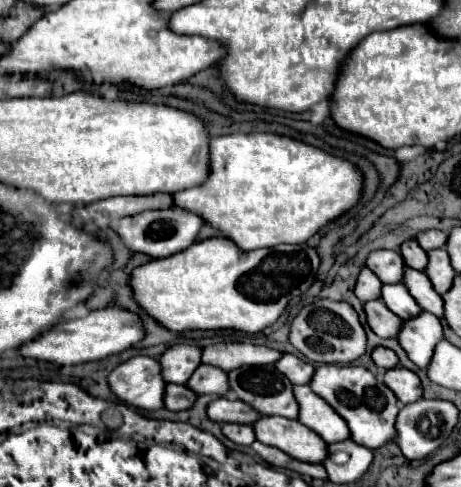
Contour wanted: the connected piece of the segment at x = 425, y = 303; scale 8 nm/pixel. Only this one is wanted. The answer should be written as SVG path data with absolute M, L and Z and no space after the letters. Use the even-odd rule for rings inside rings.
M405 268L405 282L407 290L411 292L411 296L417 300L417 304L425 310L431 312L435 316L443 316L443 298L435 292L431 280L427 278L425 272L413 270L413 268Z

